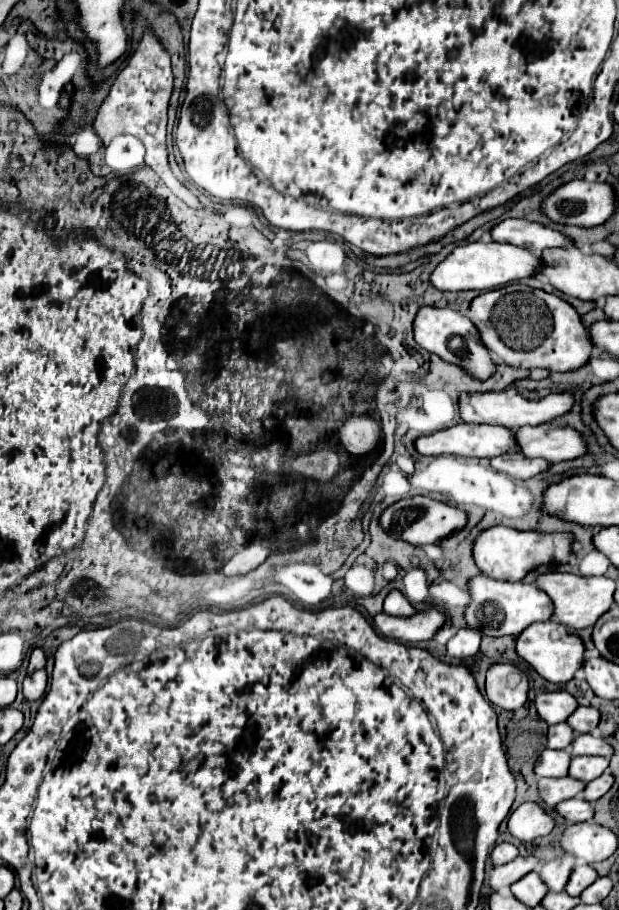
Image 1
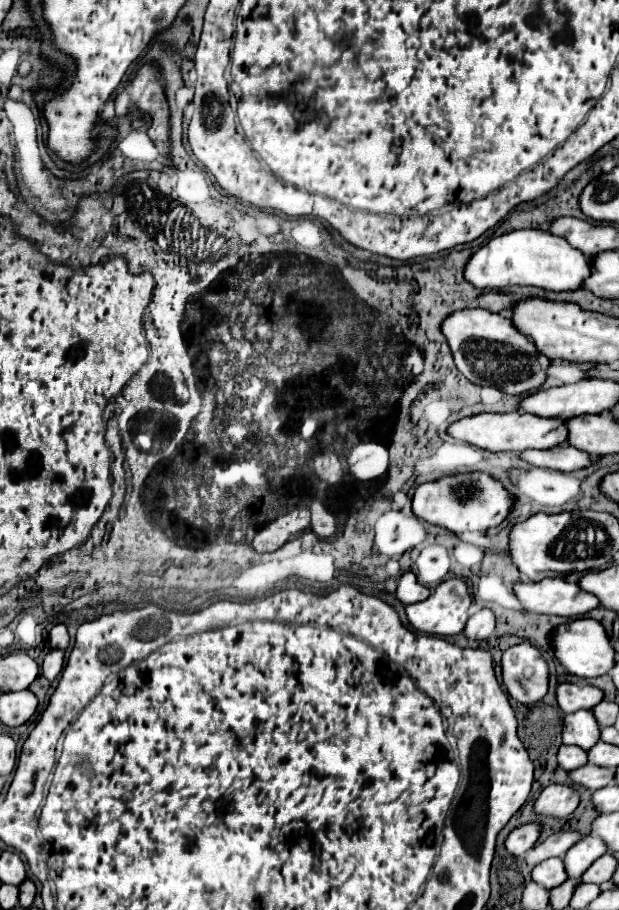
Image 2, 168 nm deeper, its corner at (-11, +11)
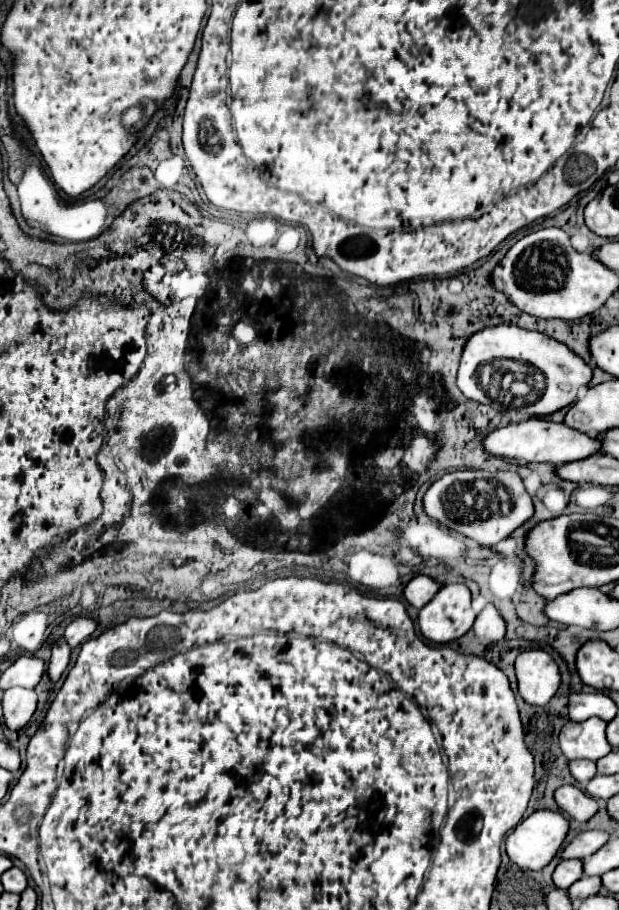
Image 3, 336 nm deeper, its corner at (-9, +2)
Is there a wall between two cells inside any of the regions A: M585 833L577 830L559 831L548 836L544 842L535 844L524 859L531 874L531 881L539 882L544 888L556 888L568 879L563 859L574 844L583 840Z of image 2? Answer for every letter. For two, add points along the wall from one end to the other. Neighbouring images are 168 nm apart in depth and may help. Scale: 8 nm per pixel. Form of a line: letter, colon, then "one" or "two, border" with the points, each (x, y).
A: two, border (562, 859), (559, 856), (553, 856), (544, 859), (529, 870)

